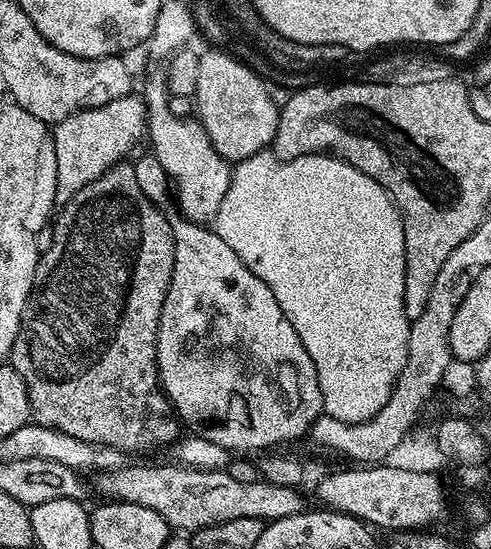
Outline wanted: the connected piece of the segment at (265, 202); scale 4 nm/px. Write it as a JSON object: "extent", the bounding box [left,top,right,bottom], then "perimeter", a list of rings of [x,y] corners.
{"extent":[213,151,411,425],"perimeter":[[[264,151],[234,166],[229,191],[225,191],[225,199],[221,199],[221,207],[215,216],[213,228],[217,235],[221,235],[221,239],[225,239],[225,243],[229,243],[229,247],[233,247],[233,251],[237,251],[241,263],[245,263],[245,267],[249,267],[249,271],[253,271],[253,275],[257,275],[257,279],[261,279],[261,283],[265,283],[265,287],[273,291],[273,296],[277,299],[281,311],[285,311],[285,319],[293,323],[293,331],[297,331],[301,343],[305,343],[305,351],[309,351],[309,359],[313,359],[317,367],[323,413],[341,423],[350,425],[373,419],[373,415],[377,415],[377,411],[385,407],[397,383],[397,375],[401,375],[401,367],[407,358],[407,340],[411,330],[411,322],[405,315],[405,303],[403,302],[405,259],[407,258],[403,217],[392,201],[391,194],[381,187],[381,183],[369,179],[369,175],[357,171],[357,167],[345,163],[340,157],[314,153],[283,161],[280,157],[276,157],[274,152]]]}

